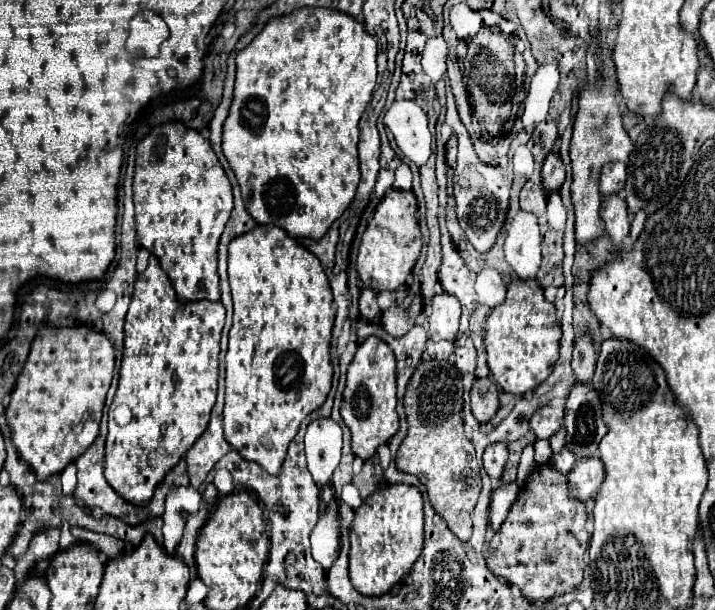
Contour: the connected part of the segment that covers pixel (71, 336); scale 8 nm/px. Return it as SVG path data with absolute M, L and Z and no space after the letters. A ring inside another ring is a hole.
M78 324L78 326L74 326L74 328L60 328L60 330L58 330L58 328L44 328L44 330L40 332L40 336L32 342L30 356L28 356L28 360L26 360L26 364L24 364L24 370L22 370L22 374L18 376L18 382L16 382L16 386L14 386L14 390L12 390L12 402L10 402L10 406L6 408L6 422L8 422L10 430L12 430L12 444L16 446L20 458L30 464L30 468L34 470L36 476L40 476L40 480L46 480L46 478L52 476L52 474L60 474L62 468L66 468L66 464L70 464L70 462L74 462L78 456L82 456L82 452L86 452L86 448L96 440L96 436L98 436L98 426L96 426L96 424L98 424L98 420L100 420L100 416L102 416L104 400L106 400L106 392L108 392L108 388L110 388L110 384L112 384L112 376L114 376L114 346L112 346L112 342L106 338L106 334L94 332L94 330L92 330L90 326L86 326L86 324ZM80 422L84 424L84 428L82 428L80 434L76 434L76 432L72 430L72 426L74 426L74 424L80 424Z

